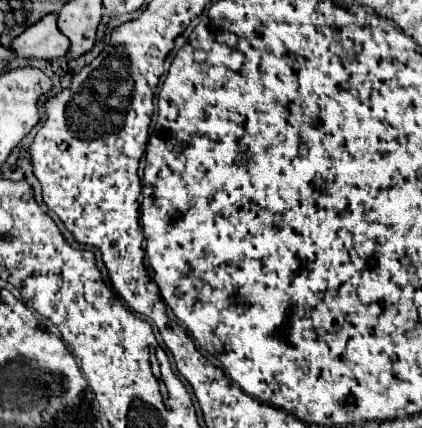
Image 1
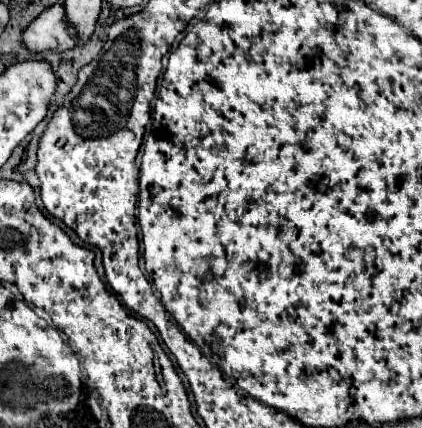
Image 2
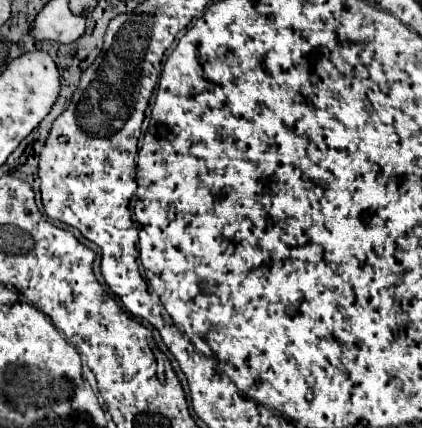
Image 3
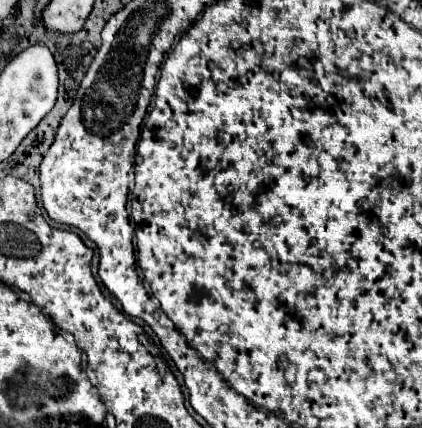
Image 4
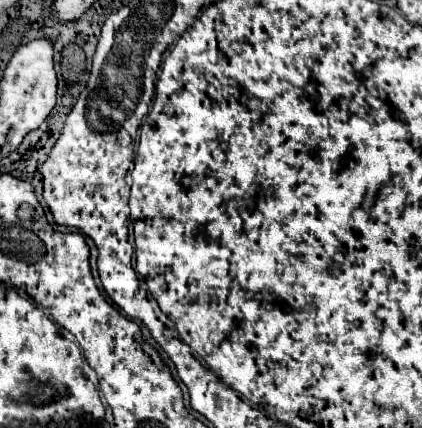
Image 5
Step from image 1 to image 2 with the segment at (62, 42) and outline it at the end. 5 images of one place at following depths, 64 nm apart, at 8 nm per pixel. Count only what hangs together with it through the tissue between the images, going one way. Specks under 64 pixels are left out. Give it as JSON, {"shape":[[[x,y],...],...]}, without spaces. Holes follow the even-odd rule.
{"shape":[[[60,4],[44,10],[22,34],[24,48],[32,52],[64,52],[78,42],[72,28],[64,26],[64,8]]]}

